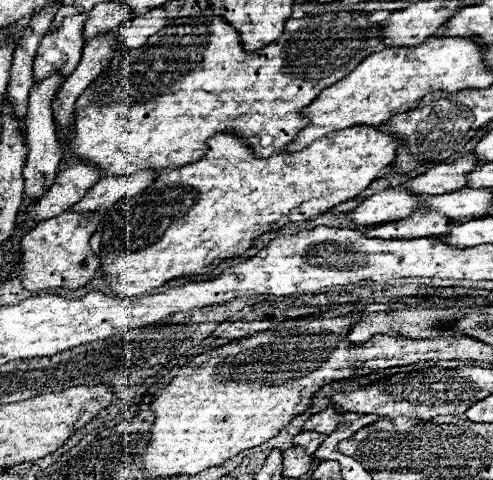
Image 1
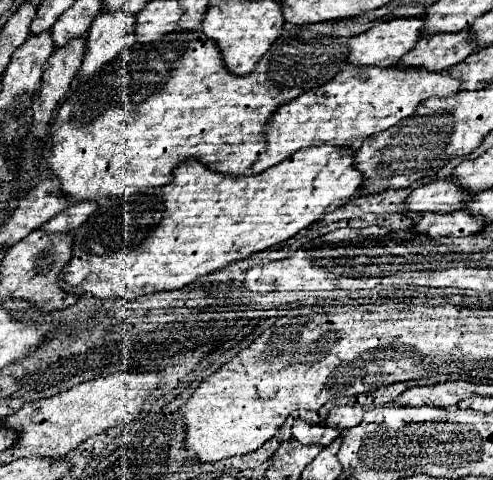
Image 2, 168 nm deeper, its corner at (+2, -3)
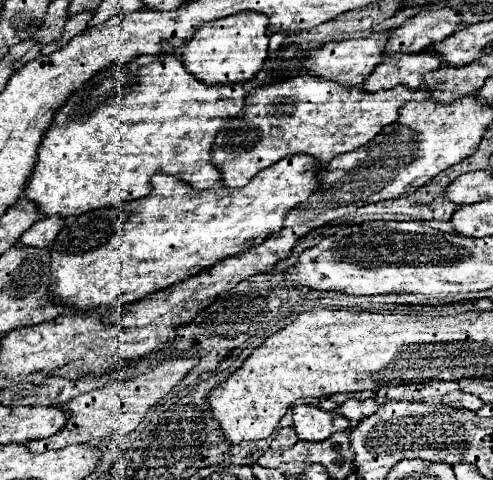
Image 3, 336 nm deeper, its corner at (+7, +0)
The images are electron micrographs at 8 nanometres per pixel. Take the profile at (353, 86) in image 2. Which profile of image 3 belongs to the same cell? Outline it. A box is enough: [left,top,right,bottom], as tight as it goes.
[212,76,432,186]

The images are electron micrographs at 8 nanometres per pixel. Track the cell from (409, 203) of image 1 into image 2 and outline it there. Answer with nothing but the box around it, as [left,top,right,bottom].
[407,179,475,213]

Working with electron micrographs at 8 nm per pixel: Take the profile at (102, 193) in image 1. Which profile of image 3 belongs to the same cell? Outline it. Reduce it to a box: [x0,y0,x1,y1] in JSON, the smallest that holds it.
[20,216,64,248]

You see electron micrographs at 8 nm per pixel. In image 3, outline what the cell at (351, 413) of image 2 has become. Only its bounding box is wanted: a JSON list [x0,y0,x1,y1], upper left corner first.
[338,400,378,426]

